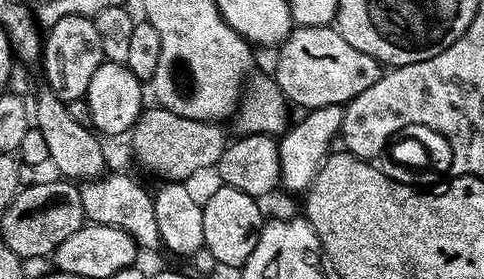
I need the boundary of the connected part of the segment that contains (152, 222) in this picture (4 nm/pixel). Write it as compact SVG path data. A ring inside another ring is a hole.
M126 173L99 175L91 180L83 180L80 185L80 203L84 207L86 221L96 225L120 227L132 235L139 250L159 248L160 227L156 223L156 211L151 190L146 190L138 181L133 181Z

